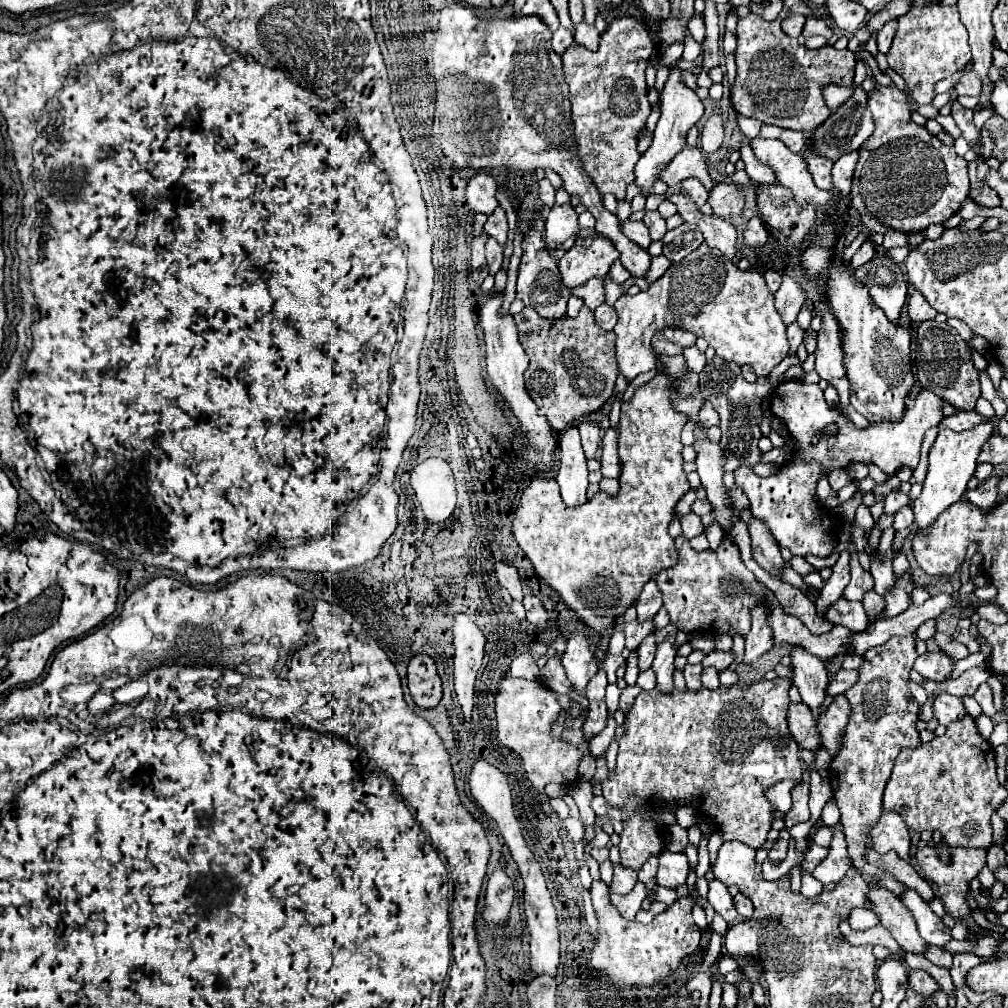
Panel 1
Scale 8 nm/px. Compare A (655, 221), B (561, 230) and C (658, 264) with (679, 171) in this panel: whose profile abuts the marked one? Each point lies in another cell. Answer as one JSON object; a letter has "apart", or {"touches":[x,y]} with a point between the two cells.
{"A":"apart","B":"apart","C":"apart"}

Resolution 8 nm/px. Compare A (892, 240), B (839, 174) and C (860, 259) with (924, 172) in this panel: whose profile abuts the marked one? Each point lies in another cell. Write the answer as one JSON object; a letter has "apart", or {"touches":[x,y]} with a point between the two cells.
{"A":{"touches":[898,230]},"B":{"touches":[853,173]},"C":"apart"}

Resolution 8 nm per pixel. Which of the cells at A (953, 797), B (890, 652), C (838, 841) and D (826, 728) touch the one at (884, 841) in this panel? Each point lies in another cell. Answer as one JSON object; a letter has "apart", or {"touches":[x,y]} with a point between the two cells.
{"A":{"touches":[900,816]},"B":{"touches":[872,827]},"C":"apart","D":"apart"}

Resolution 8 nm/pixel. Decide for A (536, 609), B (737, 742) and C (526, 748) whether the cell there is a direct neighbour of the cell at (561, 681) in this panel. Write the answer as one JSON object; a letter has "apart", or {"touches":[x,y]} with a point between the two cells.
{"A":"apart","B":"apart","C":{"touches":[545,683]}}

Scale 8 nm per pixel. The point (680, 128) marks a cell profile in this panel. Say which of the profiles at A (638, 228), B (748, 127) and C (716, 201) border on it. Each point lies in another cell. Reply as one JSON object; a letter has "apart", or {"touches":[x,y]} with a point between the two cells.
{"A":"apart","B":"apart","C":"apart"}

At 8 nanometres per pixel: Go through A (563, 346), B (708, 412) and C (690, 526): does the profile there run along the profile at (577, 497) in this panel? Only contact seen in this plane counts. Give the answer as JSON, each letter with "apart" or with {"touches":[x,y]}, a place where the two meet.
{"A":{"touches":[567,429]},"B":"apart","C":"apart"}

